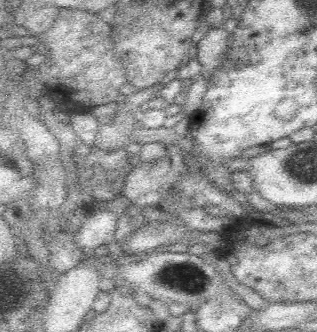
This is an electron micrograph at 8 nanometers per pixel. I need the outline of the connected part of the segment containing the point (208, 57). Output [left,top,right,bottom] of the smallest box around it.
[197,26,230,73]

